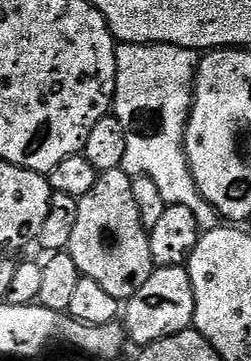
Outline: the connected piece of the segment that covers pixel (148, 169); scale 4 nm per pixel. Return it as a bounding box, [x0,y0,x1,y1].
[112,44,219,231]

